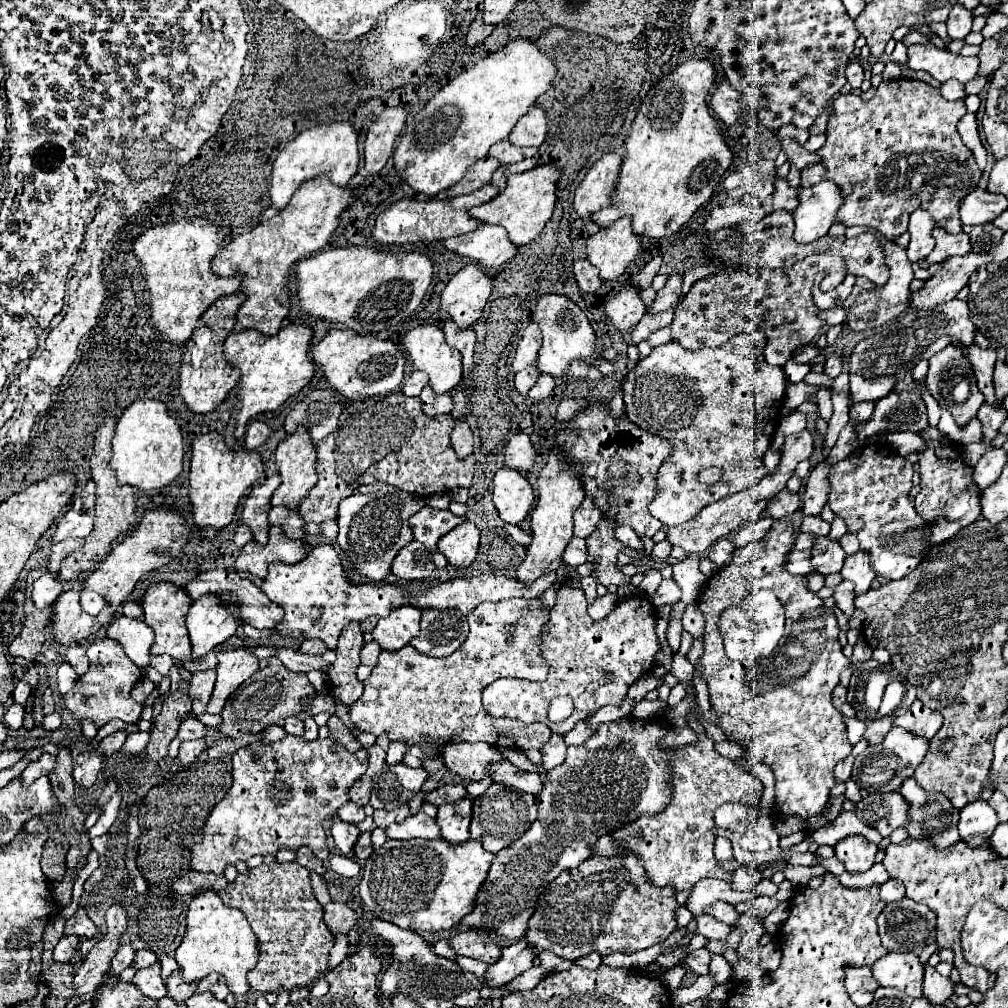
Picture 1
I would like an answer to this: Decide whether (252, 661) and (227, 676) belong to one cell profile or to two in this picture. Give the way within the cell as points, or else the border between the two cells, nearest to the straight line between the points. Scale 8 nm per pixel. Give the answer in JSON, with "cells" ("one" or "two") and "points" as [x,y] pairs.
{"cells":"one","points":[[240,671]]}

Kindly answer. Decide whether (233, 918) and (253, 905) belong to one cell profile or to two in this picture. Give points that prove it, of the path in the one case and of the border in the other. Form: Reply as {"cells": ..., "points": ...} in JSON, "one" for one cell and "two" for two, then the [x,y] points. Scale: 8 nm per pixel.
{"cells":"two","points":[[218,893],[225,905],[236,907],[246,915],[254,934],[256,934],[259,952],[258,963],[246,976],[251,989]]}

